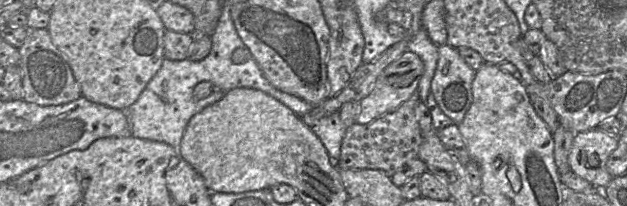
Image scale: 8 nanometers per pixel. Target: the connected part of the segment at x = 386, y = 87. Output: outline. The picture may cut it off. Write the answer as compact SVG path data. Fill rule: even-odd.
M407 50L378 76L370 93L359 101L356 123L368 124L396 110L417 91L424 73L420 57Z

